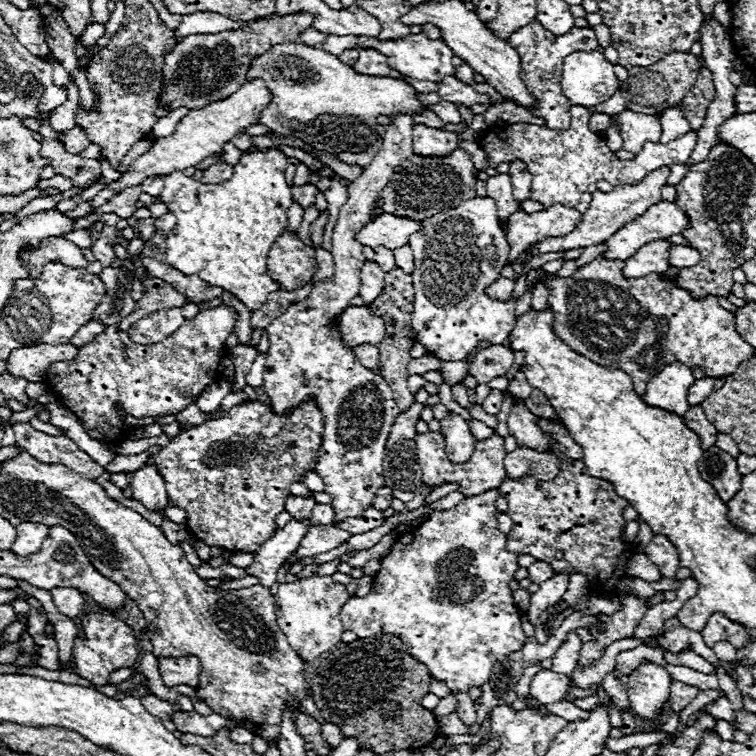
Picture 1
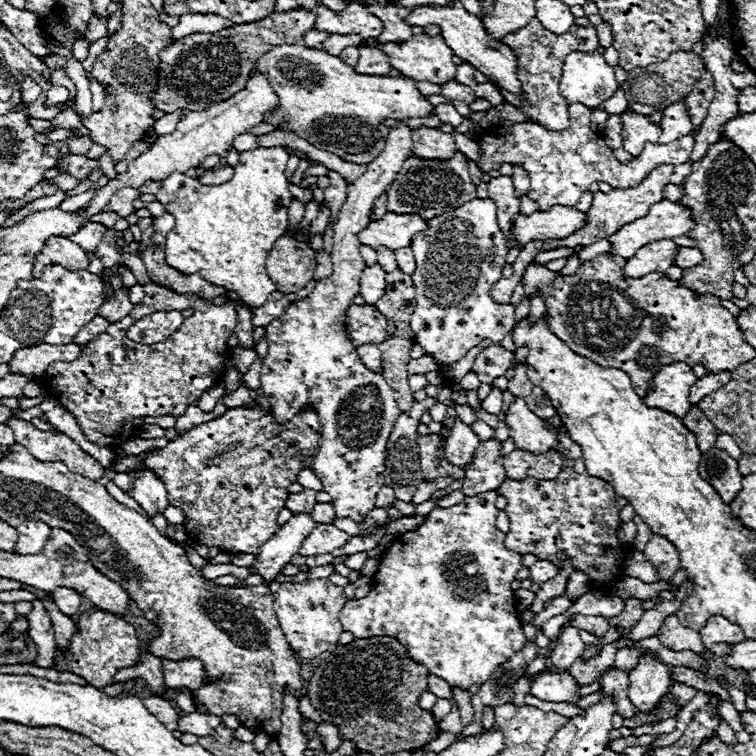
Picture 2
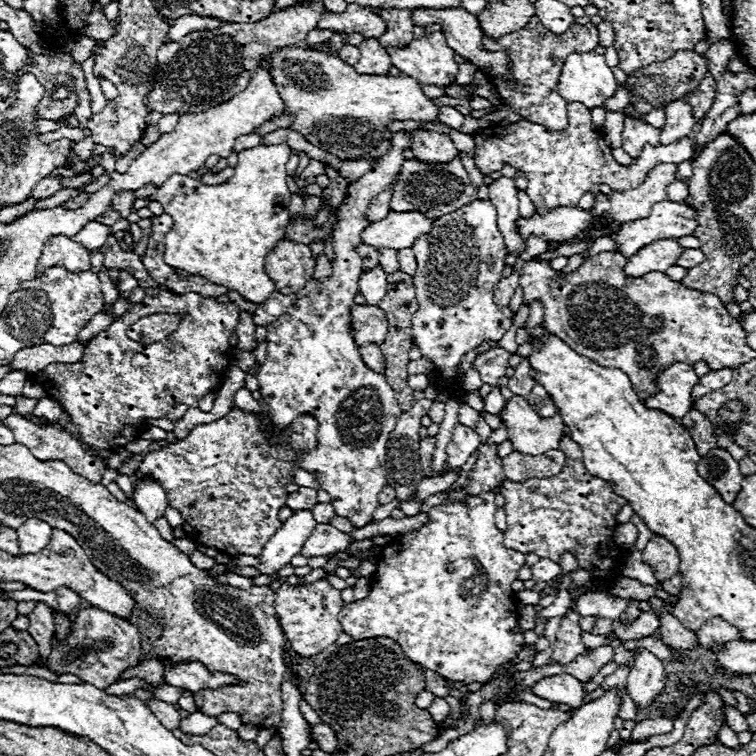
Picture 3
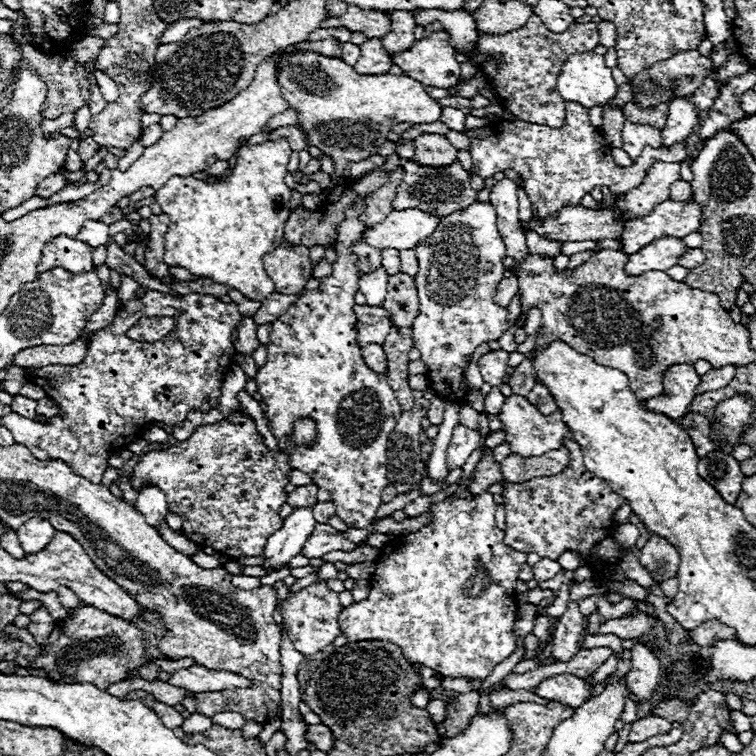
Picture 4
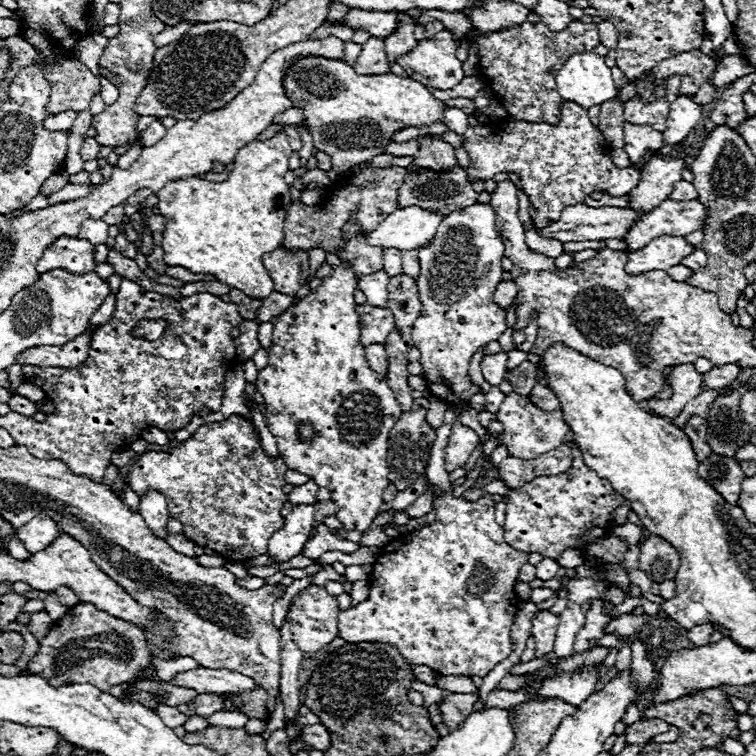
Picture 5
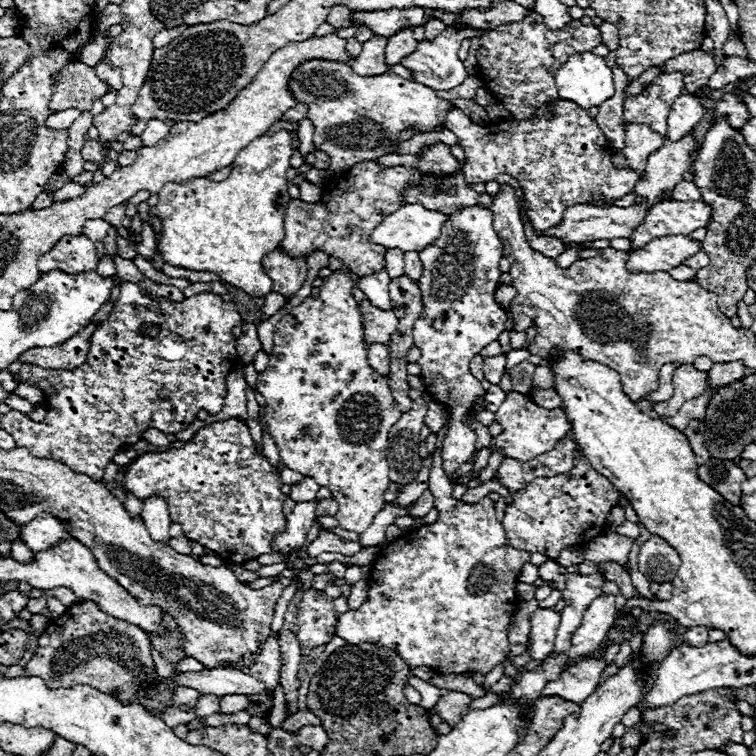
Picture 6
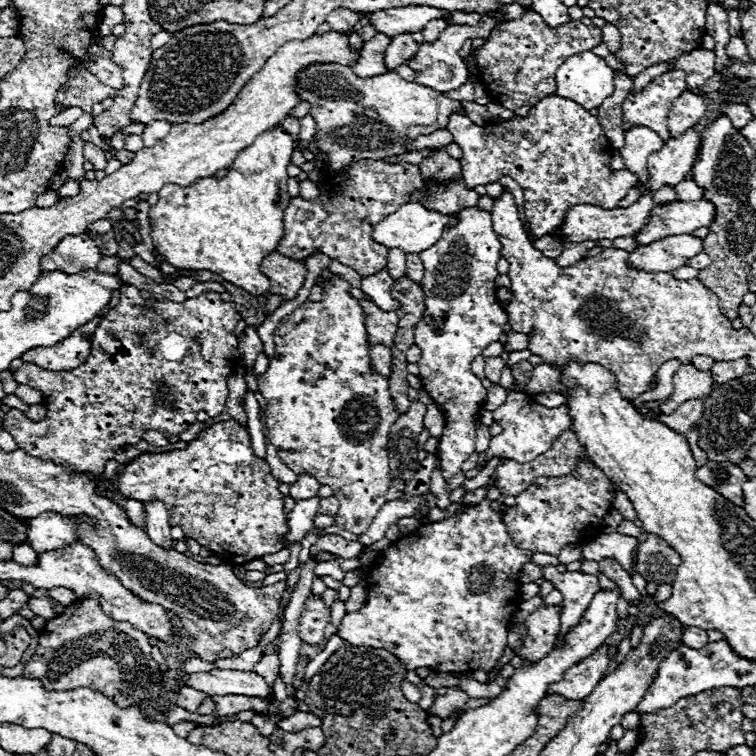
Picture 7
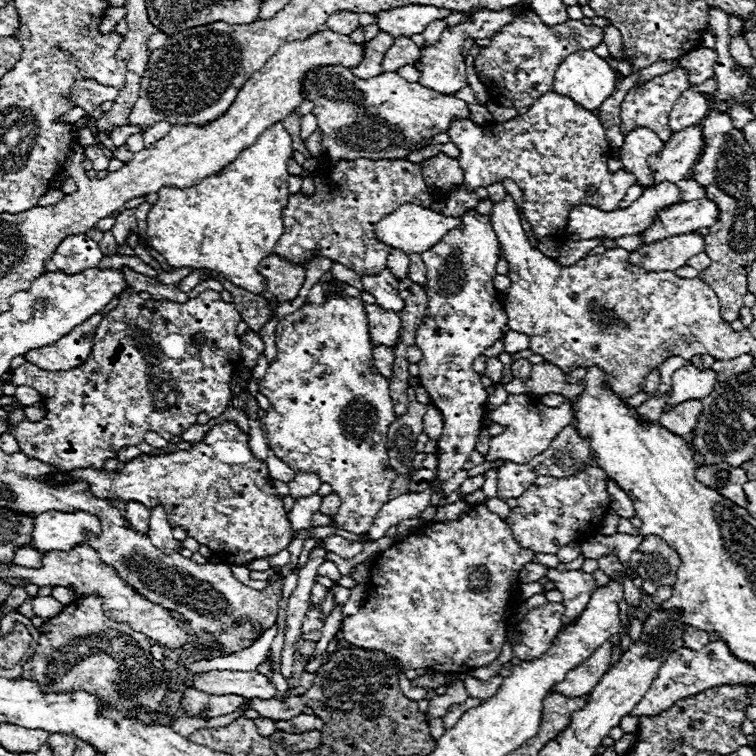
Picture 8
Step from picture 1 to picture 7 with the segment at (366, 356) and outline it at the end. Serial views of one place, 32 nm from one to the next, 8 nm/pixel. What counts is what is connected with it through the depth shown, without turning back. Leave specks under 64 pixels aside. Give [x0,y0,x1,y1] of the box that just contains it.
[370,344,392,376]

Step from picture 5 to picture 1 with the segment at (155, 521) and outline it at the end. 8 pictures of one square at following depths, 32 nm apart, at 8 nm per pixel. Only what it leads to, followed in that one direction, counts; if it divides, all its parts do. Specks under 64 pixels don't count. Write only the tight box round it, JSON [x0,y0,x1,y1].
[130,464,168,510]

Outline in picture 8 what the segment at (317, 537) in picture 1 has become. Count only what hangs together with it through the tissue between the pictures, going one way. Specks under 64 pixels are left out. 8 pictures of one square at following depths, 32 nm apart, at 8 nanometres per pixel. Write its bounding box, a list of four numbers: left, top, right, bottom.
[320,536,362,558]

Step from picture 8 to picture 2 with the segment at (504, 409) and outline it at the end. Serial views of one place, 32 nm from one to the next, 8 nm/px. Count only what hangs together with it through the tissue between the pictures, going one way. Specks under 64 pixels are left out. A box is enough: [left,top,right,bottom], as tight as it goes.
[506,397,562,454]

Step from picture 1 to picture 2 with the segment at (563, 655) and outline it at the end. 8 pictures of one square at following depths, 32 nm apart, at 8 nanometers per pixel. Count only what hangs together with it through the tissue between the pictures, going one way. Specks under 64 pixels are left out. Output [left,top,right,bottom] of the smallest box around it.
[550,628,584,672]

